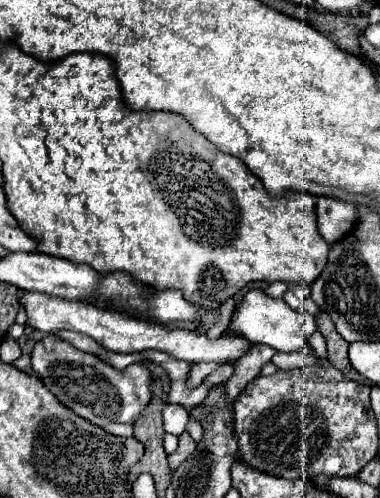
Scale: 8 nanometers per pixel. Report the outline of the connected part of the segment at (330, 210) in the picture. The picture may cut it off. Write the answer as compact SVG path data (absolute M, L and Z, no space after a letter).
M316 197L316 221L318 231L326 243L336 243L356 223L356 205L344 203L342 199Z

